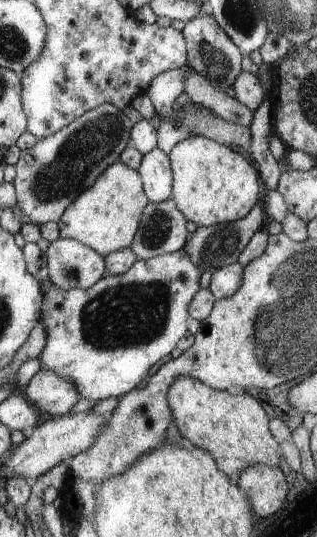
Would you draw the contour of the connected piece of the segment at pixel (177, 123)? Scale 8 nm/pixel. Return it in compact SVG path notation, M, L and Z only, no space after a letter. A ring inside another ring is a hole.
M197 103L187 104L181 110L175 111L173 116L162 119L156 131L158 134L157 148L160 148L165 154L169 154L176 144L179 144L179 142L192 135L203 135L207 138L214 139L215 142L223 143L225 146L236 146L244 151L249 151L251 146L249 127L237 126L233 122L225 122L223 118L219 118L216 114L211 114L208 108Z

